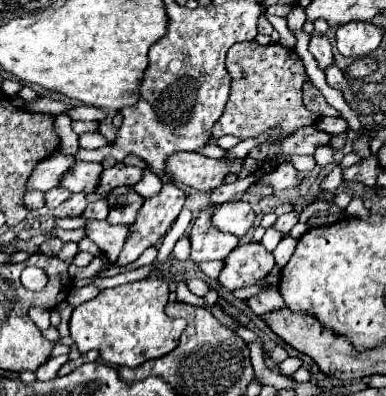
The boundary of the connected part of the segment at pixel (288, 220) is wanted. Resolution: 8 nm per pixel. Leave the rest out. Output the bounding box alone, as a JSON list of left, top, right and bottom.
[273,212,297,236]

